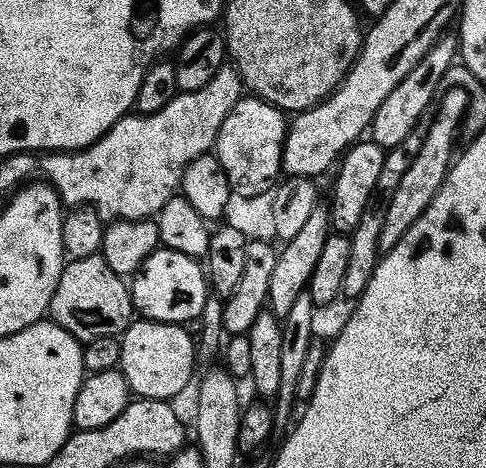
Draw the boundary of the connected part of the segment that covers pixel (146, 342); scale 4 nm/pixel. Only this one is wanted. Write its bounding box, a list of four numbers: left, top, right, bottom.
[118,320,197,400]

